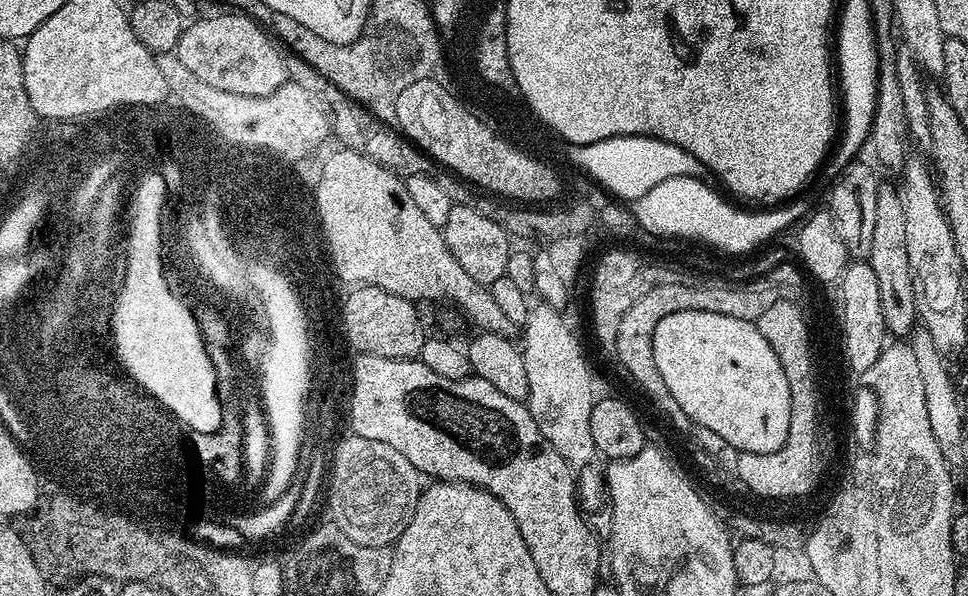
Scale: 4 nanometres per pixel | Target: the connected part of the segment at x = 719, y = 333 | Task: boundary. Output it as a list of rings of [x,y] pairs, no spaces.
[[[683,309],[658,322],[650,353],[695,427],[714,430],[739,453],[770,454],[786,442],[790,389],[778,355],[755,323],[727,317],[722,310]]]

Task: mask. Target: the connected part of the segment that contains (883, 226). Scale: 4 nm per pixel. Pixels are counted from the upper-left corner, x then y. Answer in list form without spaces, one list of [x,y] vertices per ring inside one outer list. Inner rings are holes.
[[[895,183],[879,185],[878,198],[874,202],[874,242],[870,246],[870,254],[866,262],[874,270],[878,277],[878,294],[882,297],[882,316],[884,327],[893,337],[904,338],[912,332],[917,325],[916,295],[914,294],[914,282],[910,278],[910,258],[906,251],[906,217],[902,214],[902,198]]]

